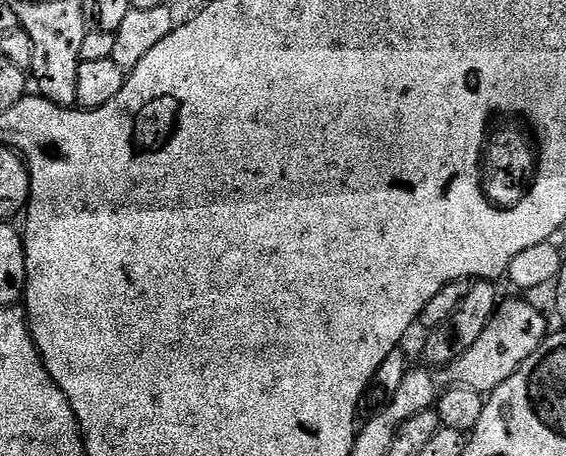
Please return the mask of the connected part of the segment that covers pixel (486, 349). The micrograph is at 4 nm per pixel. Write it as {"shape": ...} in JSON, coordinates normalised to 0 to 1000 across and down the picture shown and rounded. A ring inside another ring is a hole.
{"shape":[[[915,651],[922,656],[889,654],[882,662],[878,682],[873,684],[869,704],[848,730],[841,757],[827,765],[827,774],[813,781],[804,796],[786,807],[784,822],[795,829],[793,838],[802,844],[814,844],[827,853],[841,853],[853,862],[864,862],[876,855],[947,765],[963,748],[968,732],[965,719],[965,700],[935,664],[935,654]]]}

